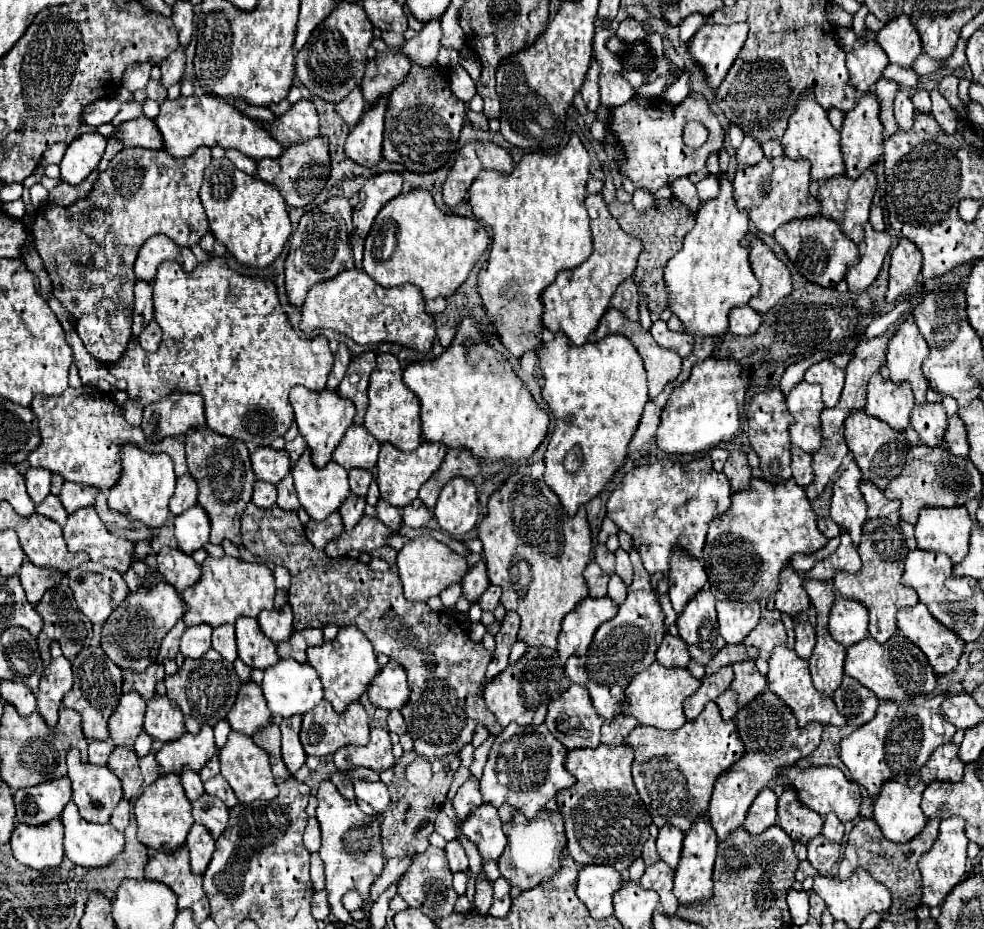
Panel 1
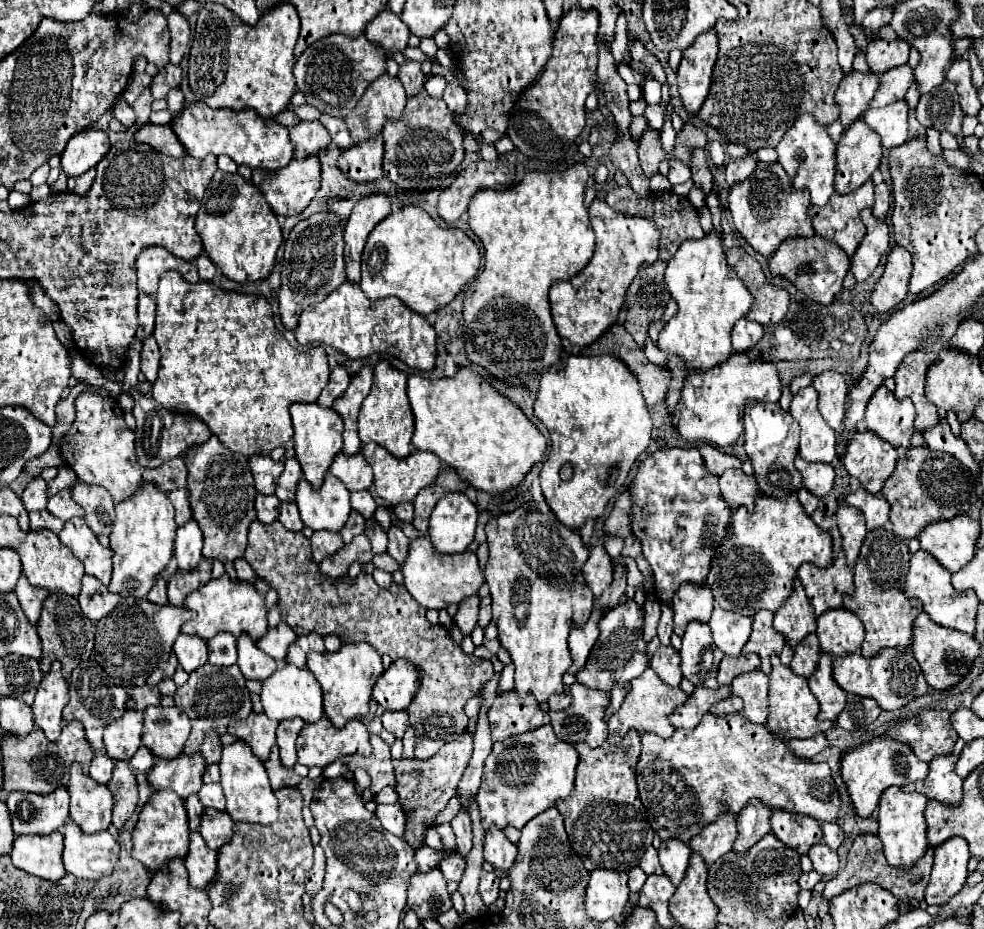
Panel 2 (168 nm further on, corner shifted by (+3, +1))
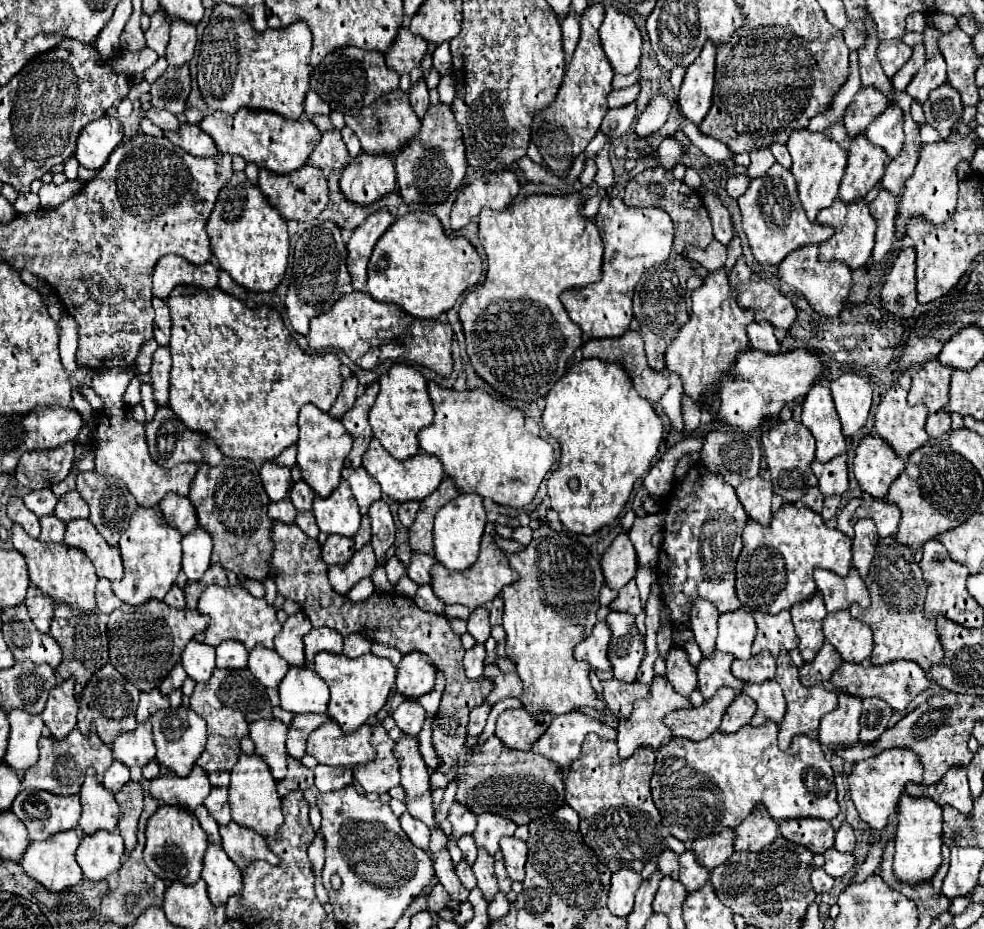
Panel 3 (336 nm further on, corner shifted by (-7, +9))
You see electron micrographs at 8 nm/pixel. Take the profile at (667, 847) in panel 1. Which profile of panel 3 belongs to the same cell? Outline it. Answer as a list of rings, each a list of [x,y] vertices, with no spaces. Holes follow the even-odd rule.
[[[687,848],[679,856],[679,866],[681,866],[679,880],[685,884],[687,892],[693,892],[693,890],[701,888],[709,880],[709,870],[707,868],[701,868],[701,864],[697,864],[697,858],[693,856],[691,848]]]

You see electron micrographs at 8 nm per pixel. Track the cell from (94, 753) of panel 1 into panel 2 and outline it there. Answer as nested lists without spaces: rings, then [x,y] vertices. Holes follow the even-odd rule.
[[[95,756],[91,766],[89,766],[89,776],[97,782],[97,784],[109,784],[111,780],[111,772],[113,772],[115,762],[109,756]]]

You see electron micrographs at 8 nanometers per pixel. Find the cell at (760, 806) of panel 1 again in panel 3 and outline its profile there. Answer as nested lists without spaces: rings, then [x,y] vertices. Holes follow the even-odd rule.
[[[753,808],[753,812],[735,828],[735,832],[735,850],[759,852],[777,838],[779,824],[765,812],[765,808]]]

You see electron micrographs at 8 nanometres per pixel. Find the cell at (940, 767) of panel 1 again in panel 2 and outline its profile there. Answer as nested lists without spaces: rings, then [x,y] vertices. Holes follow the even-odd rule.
[[[939,756],[929,764],[929,776],[923,782],[915,782],[905,790],[915,790],[925,794],[929,800],[937,800],[949,806],[959,806],[961,802],[961,784],[955,774],[957,756]]]

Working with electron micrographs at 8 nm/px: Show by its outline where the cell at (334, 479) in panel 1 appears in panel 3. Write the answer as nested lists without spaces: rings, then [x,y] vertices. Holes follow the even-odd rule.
[[[341,478],[341,484],[331,492],[331,496],[327,498],[315,496],[313,514],[319,530],[325,532],[327,536],[329,534],[355,536],[361,522],[359,506],[345,478]]]

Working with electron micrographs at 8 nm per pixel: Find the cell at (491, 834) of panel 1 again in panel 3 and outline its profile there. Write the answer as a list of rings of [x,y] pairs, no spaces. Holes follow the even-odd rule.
[[[503,836],[499,846],[501,846],[503,862],[505,862],[505,868],[511,876],[511,880],[523,882],[523,878],[525,878],[523,866],[527,860],[527,844],[515,836]]]

